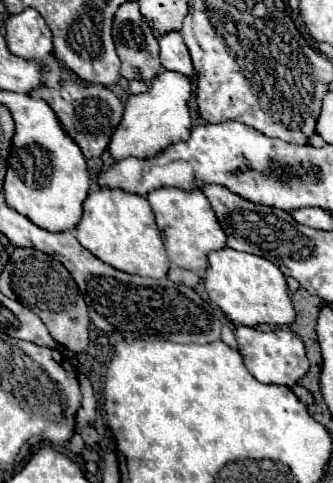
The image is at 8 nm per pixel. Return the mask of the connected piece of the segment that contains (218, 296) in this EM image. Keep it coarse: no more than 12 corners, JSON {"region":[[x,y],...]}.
{"region":[[235,249],[209,253],[205,289],[235,323],[291,325],[285,275]]}

